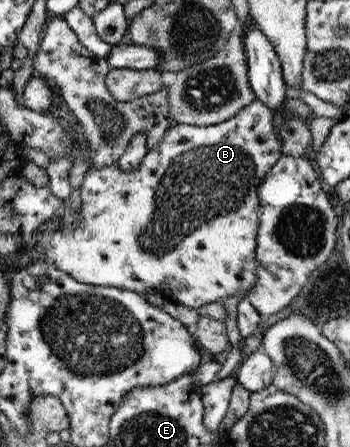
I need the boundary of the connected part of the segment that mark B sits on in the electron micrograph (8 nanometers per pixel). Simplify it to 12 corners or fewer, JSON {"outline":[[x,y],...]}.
{"outline":[[274,113],[90,166],[26,248],[191,309],[258,281]]}

